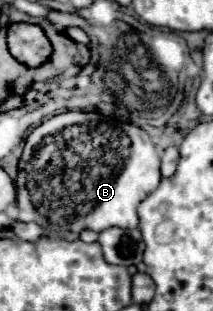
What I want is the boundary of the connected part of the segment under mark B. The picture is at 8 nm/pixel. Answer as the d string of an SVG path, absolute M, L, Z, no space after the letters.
M68 110L52 116L50 120L36 126L26 138L24 152L18 166L16 178L16 202L18 220L36 222L50 226L56 232L82 232L86 228L102 232L104 228L136 228L138 226L138 204L160 184L160 158L150 136L130 124L118 122L100 112L78 112Z

